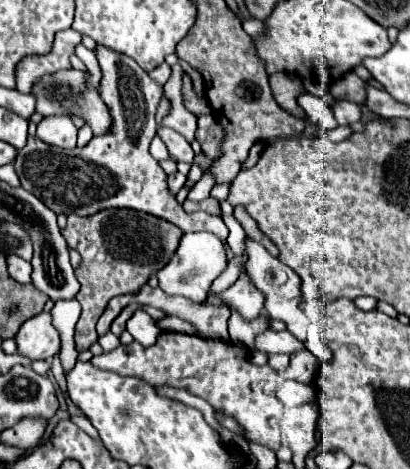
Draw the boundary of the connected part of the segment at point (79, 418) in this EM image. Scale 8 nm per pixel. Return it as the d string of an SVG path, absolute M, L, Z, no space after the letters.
M73 415L70 417L70 420L92 438L99 439L98 431L84 415Z

